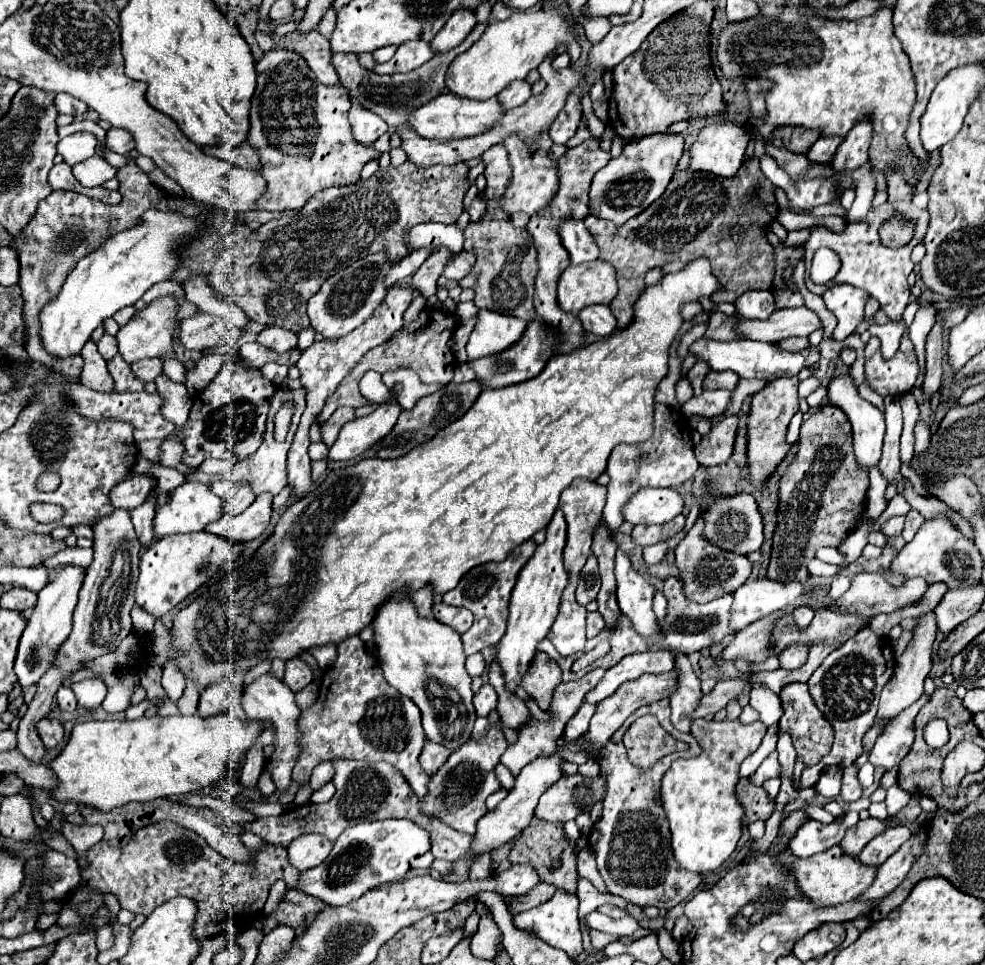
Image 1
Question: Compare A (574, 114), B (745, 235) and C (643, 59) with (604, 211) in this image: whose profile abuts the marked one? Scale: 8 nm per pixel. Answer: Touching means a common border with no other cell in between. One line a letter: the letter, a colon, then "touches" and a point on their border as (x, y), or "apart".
A: apart
B: touches (634, 216)
C: touches (646, 136)

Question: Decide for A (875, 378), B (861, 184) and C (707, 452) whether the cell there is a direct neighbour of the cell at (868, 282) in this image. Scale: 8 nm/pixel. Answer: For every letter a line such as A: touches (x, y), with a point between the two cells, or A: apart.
A: apart
B: touches (861, 217)
C: apart

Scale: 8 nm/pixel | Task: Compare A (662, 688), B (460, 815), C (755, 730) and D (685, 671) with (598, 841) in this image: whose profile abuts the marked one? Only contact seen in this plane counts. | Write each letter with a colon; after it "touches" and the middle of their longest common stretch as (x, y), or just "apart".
A: touches (627, 718)
B: apart
C: touches (664, 810)
D: touches (671, 721)

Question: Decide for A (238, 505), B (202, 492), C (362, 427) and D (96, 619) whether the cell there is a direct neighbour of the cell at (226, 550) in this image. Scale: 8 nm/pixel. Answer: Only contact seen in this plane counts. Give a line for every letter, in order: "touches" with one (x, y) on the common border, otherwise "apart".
A: apart
B: touches (180, 533)
C: apart
D: touches (137, 578)

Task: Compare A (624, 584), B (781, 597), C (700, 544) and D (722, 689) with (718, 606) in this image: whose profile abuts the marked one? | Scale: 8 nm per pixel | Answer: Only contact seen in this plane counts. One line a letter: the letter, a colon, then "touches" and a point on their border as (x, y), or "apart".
A: touches (660, 634)
B: touches (730, 614)
C: touches (699, 602)
D: apart

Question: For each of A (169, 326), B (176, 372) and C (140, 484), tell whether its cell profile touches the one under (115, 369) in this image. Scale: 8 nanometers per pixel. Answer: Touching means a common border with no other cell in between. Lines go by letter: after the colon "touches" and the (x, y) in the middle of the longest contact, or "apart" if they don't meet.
A: touches (123, 358)
B: apart
C: apart

